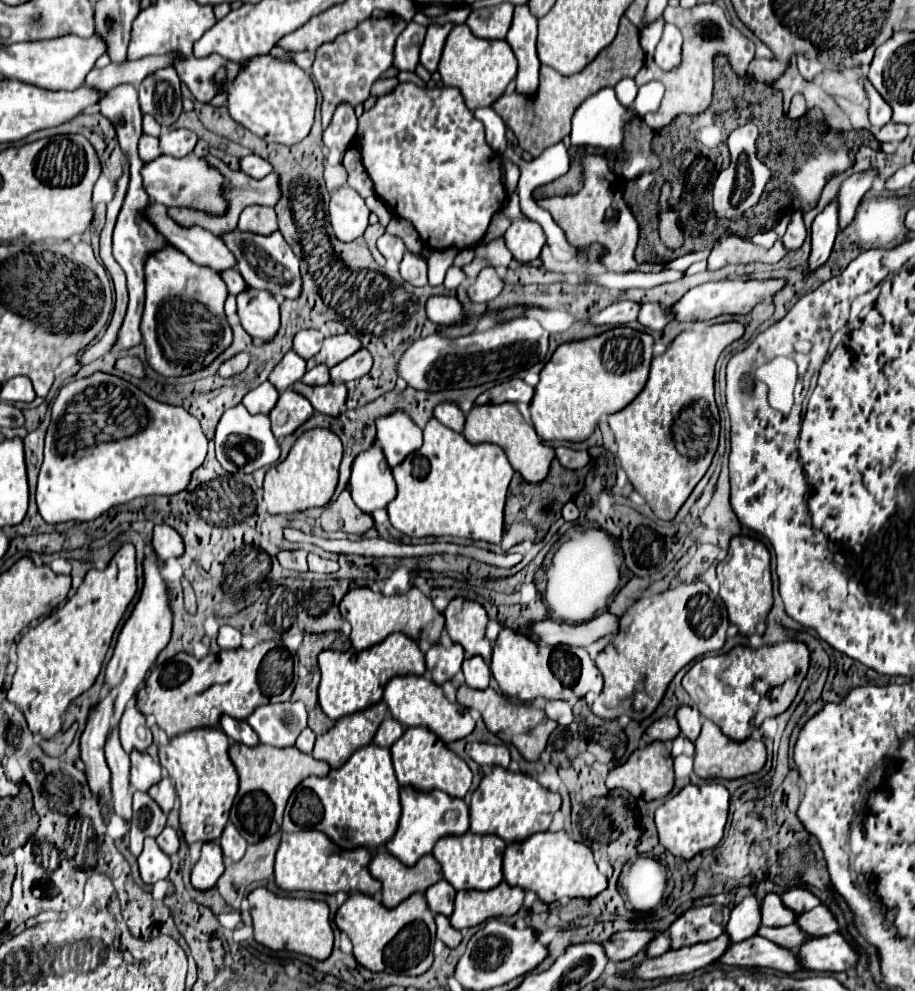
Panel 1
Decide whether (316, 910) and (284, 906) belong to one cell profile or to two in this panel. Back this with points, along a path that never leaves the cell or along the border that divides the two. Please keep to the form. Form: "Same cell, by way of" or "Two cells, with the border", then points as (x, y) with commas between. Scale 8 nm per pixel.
Same cell, by way of (300, 906)

